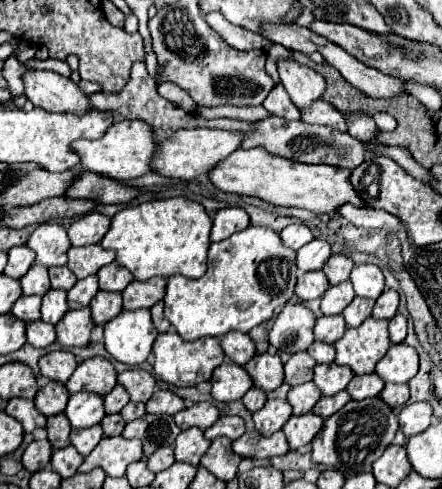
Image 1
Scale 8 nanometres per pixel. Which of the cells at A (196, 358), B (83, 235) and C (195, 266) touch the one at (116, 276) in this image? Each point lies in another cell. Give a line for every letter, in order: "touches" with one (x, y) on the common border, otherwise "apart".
A: apart
B: apart
C: touches (126, 269)

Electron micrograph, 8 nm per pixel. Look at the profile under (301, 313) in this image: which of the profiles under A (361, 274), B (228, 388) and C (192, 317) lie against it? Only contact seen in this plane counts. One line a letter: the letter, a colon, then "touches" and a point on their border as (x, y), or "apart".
A: apart
B: apart
C: touches (279, 310)

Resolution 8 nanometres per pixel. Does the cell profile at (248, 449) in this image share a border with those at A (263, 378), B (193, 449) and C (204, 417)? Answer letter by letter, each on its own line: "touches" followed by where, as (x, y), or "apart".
A: apart
B: apart
C: apart

